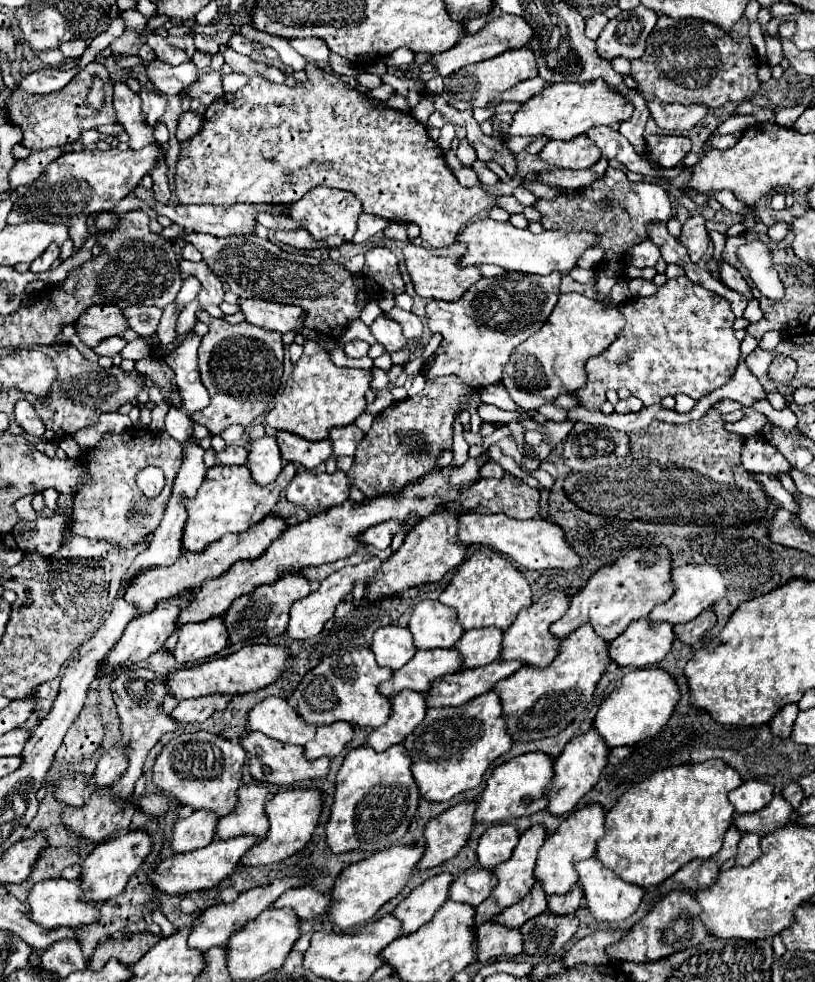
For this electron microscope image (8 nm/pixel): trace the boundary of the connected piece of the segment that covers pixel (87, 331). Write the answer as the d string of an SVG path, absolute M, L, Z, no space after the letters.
M93 305L75 323L77 335L89 347L95 347L105 337L119 335L125 329L129 329L129 325L117 305Z

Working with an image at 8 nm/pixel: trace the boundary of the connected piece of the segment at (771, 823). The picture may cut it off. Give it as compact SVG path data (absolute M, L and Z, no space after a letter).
M775 795L773 801L765 809L757 811L753 815L735 815L733 825L735 825L735 829L739 829L741 835L755 833L755 835L763 837L763 835L783 827L789 819L791 819L791 805L781 795Z

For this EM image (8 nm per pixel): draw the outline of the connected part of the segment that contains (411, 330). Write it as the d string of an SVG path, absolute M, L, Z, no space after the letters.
M395 307L389 313L385 313L385 317L397 321L403 327L405 337L421 337L421 333L423 333L423 323L415 313L409 313L409 311L403 311L403 309Z

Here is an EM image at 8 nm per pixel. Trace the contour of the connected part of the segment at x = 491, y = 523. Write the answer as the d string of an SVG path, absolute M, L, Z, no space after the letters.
M461 513L459 515L459 539L463 545L485 545L495 551L509 555L513 561L527 569L575 569L579 565L577 553L567 545L561 527L545 519L527 519L517 521L503 513L483 515L483 513Z

